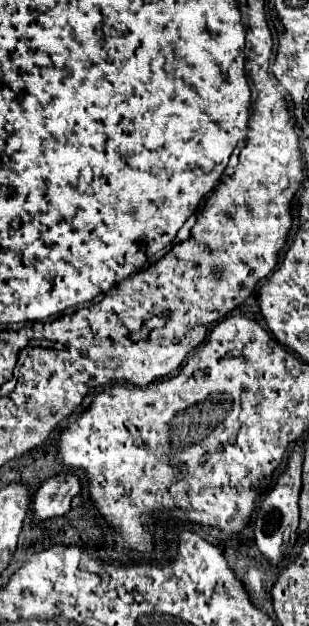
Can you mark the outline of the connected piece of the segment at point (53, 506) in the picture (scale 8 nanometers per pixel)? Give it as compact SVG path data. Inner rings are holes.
M57 474L45 480L33 500L37 520L63 516L71 508L71 500L81 492L81 480L73 474Z

